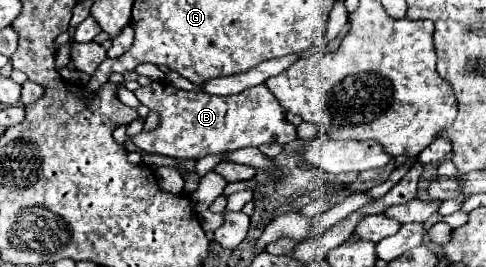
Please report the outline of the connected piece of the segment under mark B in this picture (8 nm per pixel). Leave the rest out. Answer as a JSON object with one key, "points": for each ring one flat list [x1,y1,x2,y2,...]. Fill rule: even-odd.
{"points":[[151,82,149,86,139,86,135,90,135,96,143,106,149,110,155,110,159,114,159,124,153,130,141,130,139,134,131,136,131,142,145,152,155,152,163,156,173,158,193,158,199,160,209,154,221,154,229,150,239,150,245,146,261,146,261,144,289,144,297,138,297,128,285,118,285,108,279,104,279,100,271,94,271,90,265,84,247,88,233,96,209,96,205,92,187,92,171,86,169,82]]}

